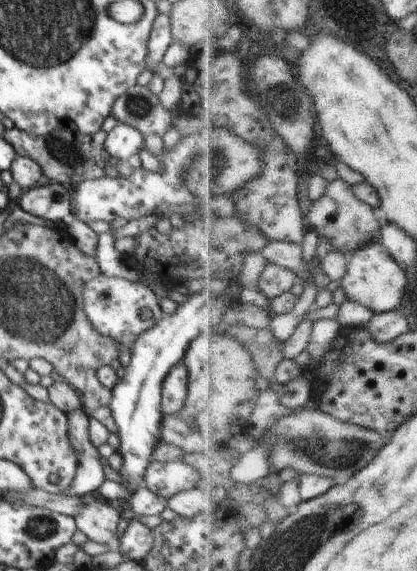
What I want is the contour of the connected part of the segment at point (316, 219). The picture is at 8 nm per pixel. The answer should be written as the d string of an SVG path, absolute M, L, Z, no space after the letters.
M343 178L330 183L323 197L313 201L312 208L306 215L307 225L319 234L319 238L329 240L333 251L342 252L350 257L357 250L377 242L377 234L382 234L383 226L375 216L374 206L361 200L354 191L354 185Z

